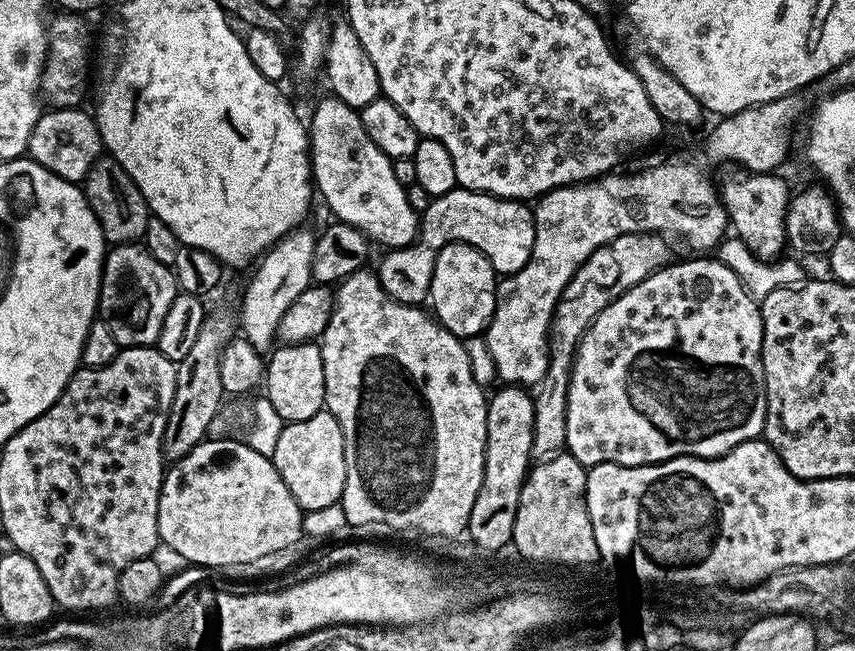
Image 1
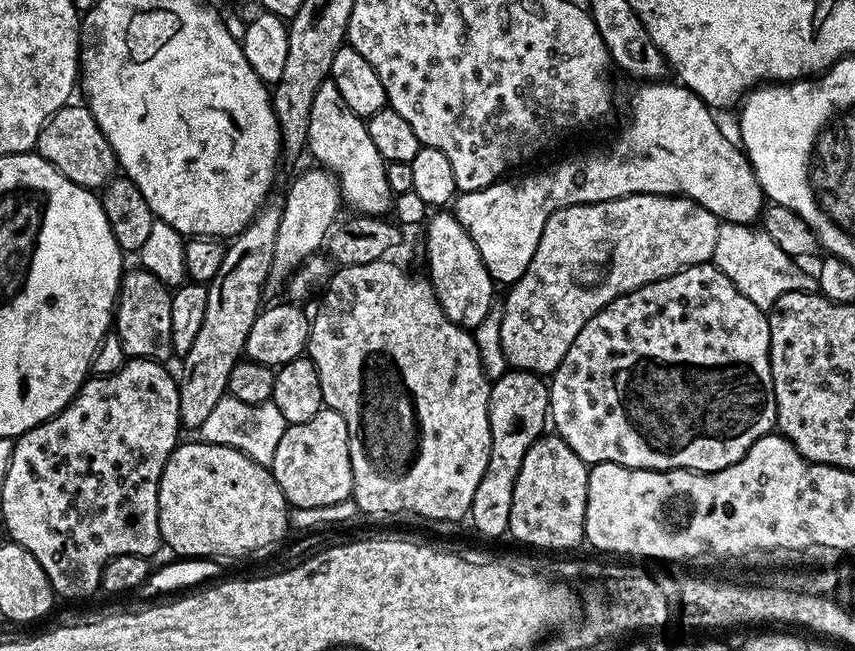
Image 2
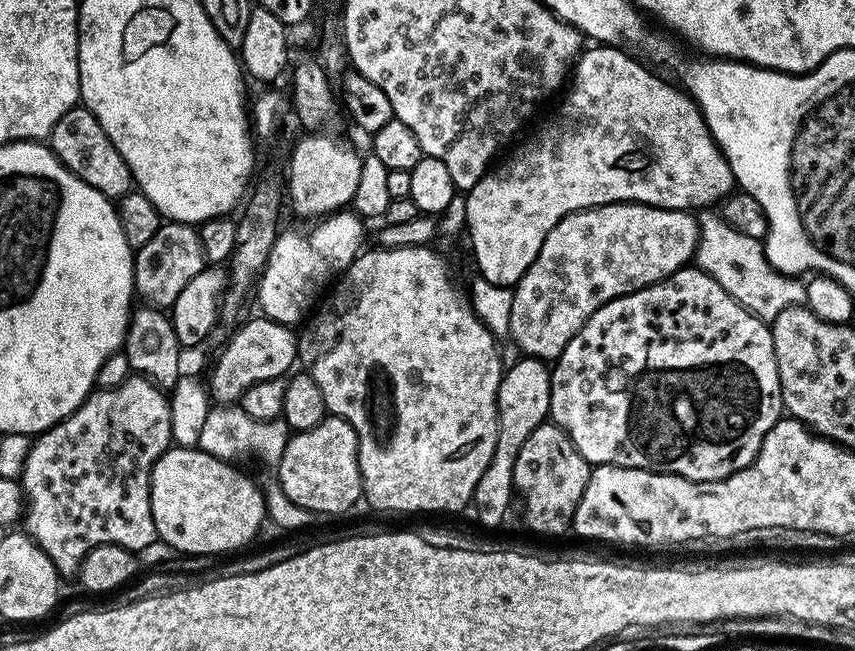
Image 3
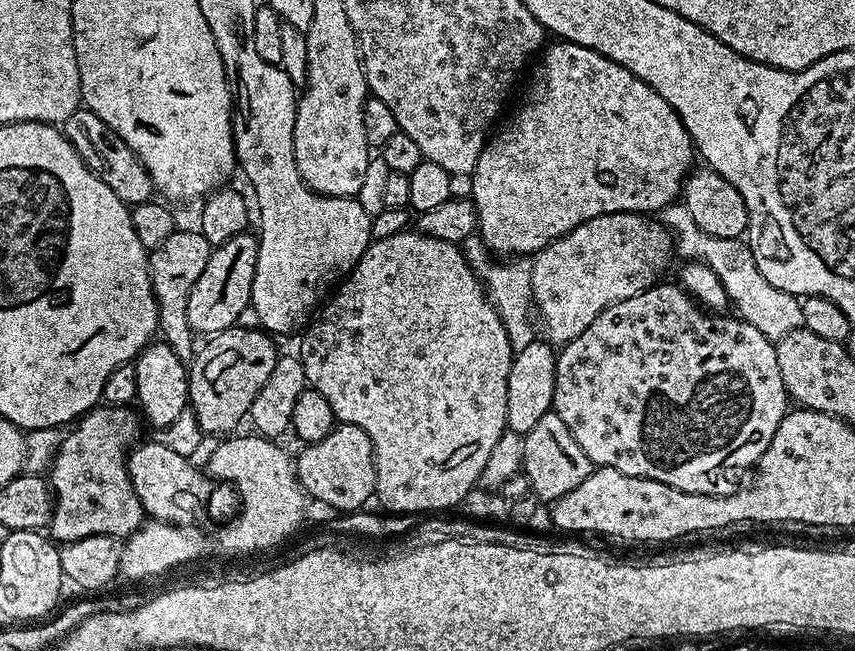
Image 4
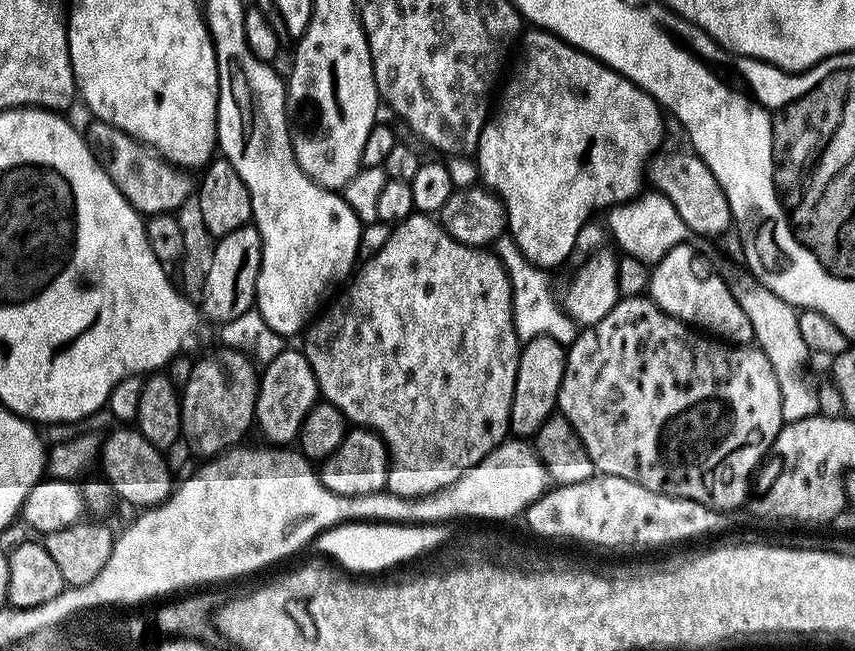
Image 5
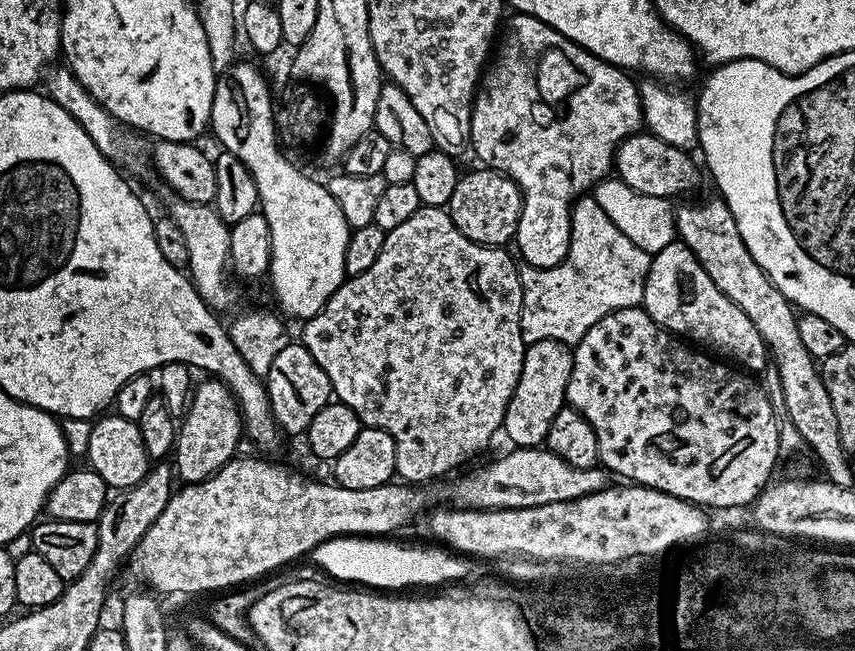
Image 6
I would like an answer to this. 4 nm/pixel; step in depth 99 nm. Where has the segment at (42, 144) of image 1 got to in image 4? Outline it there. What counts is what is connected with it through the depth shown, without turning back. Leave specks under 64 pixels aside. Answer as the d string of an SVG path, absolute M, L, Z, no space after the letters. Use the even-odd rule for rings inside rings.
M83 106L77 107L76 112L64 120L62 131L70 146L74 146L78 158L82 158L84 165L99 180L106 182L110 190L114 190L114 194L123 204L135 206L153 199L154 189L150 174L142 166L134 150L130 150L130 146L126 146L126 142L122 142L122 138L118 138L118 134L114 134L114 130L110 130L110 126L102 122L102 118L98 118L98 114Z

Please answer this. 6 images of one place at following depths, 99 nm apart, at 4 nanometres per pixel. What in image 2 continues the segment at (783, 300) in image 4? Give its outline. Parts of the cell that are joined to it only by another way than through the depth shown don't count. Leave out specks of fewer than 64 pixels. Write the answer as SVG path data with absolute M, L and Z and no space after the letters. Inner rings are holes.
M721 223L718 230L718 242L714 242L714 254L711 263L715 264L754 306L770 310L782 294L791 292L814 292L817 291L818 285L815 275L808 272L795 272L792 269L794 264L793 257L787 256L786 253L759 227L749 226L746 224Z

